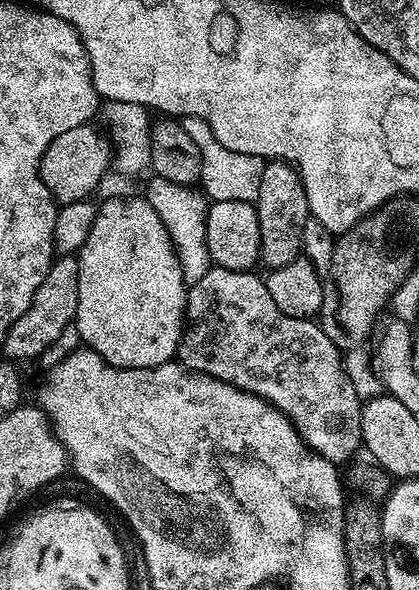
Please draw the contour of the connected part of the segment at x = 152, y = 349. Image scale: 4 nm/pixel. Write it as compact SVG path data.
M138 196L101 201L92 230L88 230L88 238L76 255L78 305L74 324L79 341L117 368L151 368L171 363L182 342L188 285L168 230L164 230L164 222L160 222L160 214L156 214L153 203Z

